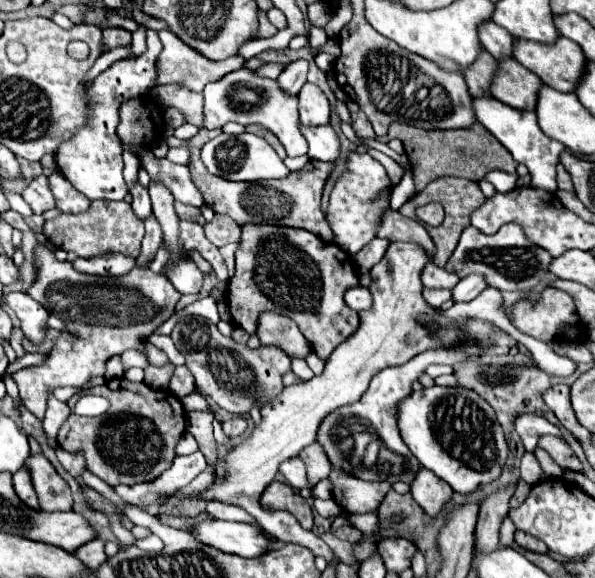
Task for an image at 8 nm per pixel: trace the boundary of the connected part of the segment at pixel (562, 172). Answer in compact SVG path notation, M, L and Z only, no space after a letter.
M558 163L558 167L556 167L556 171L558 171L558 177L556 177L556 181L558 181L558 189L566 189L566 191L574 191L574 187L572 187L572 181L570 181L570 175L568 175L568 171Z

